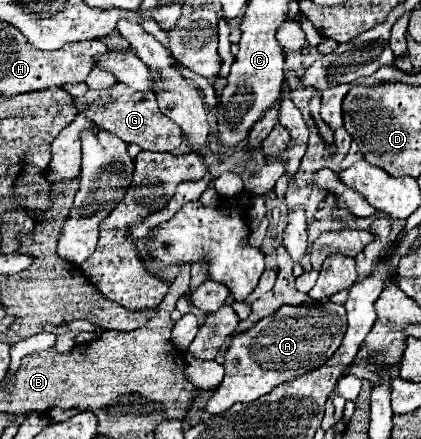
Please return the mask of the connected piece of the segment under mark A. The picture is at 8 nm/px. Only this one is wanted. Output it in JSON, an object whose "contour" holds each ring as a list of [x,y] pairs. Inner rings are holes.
{"contour":[[[329,299],[311,305],[283,305],[275,315],[261,319],[251,329],[231,339],[223,361],[225,379],[207,401],[205,411],[223,413],[233,403],[255,401],[271,393],[277,385],[321,367],[341,345],[345,329],[345,307]]]}

